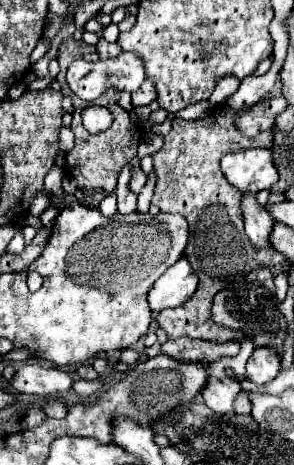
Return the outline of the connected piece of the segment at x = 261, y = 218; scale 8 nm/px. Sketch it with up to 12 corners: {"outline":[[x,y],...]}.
{"outline":[[256,191],[242,193],[246,235],[256,247],[270,247],[274,219],[258,205]]}

